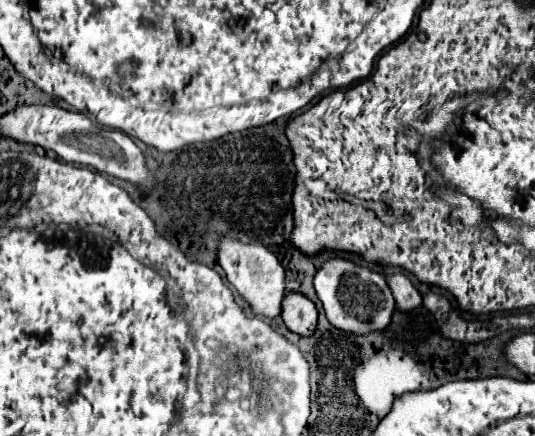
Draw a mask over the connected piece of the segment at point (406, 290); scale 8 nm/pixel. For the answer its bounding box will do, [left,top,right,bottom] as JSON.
[386,275,422,313]

